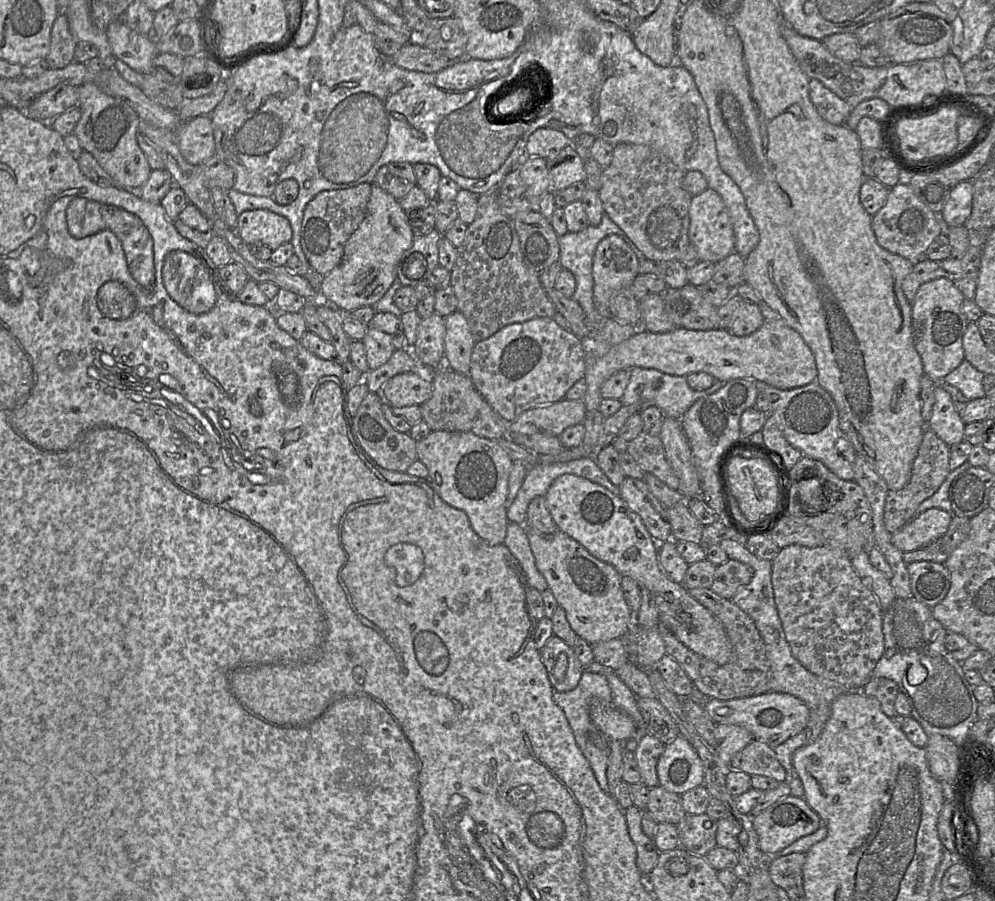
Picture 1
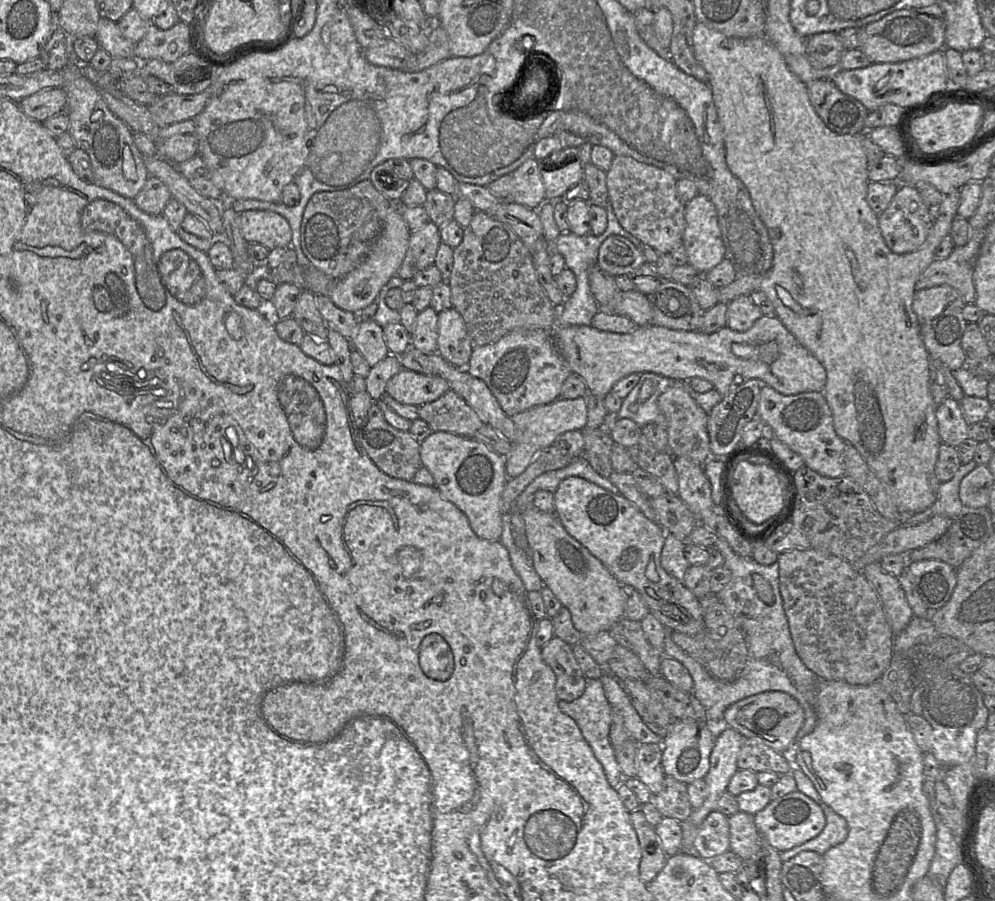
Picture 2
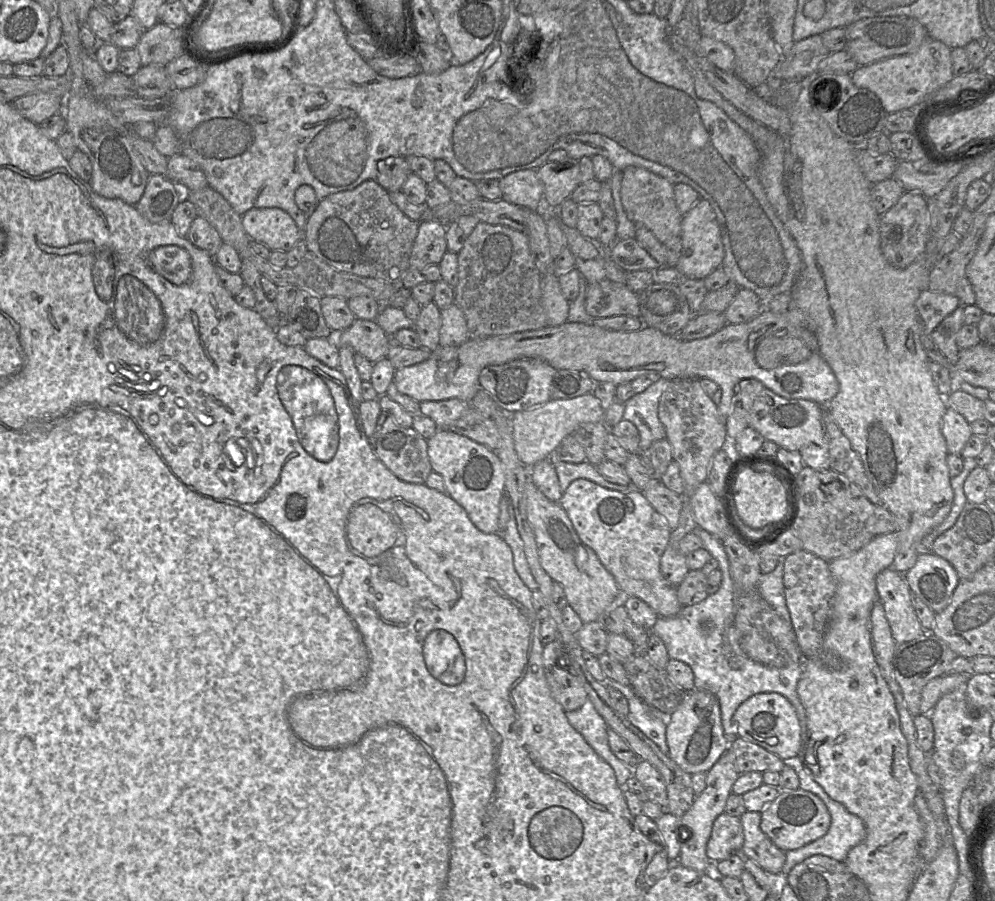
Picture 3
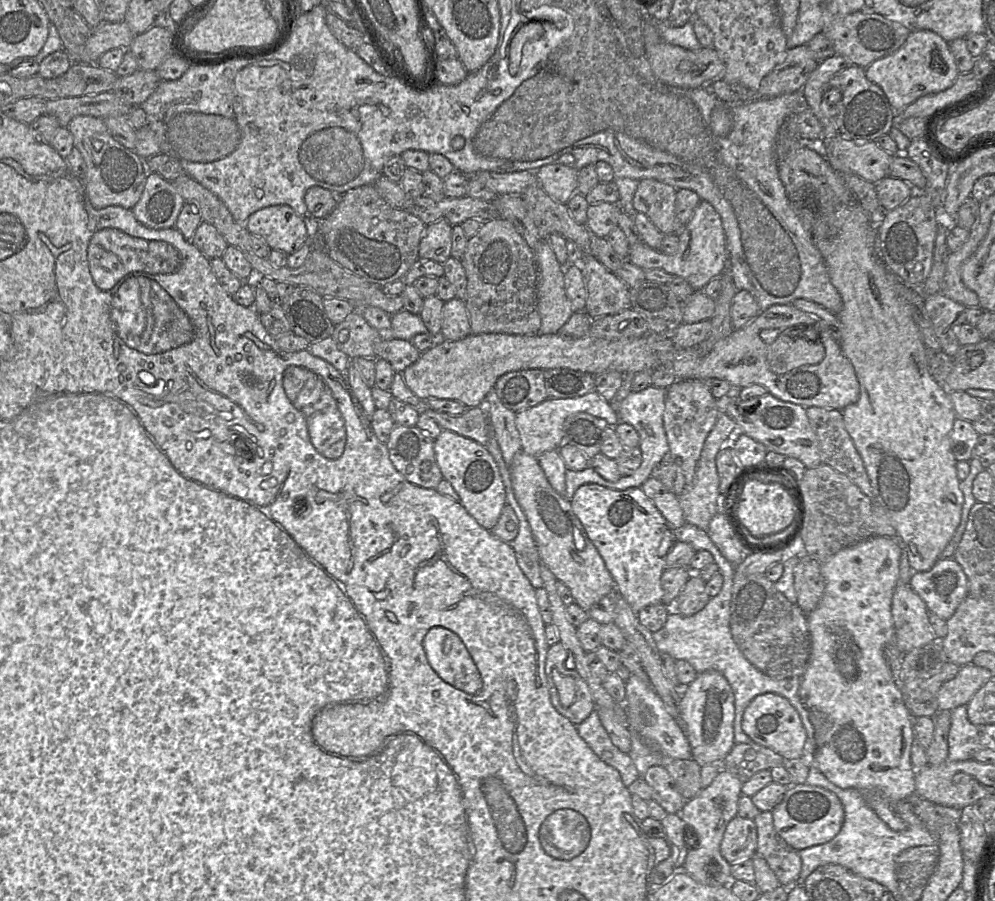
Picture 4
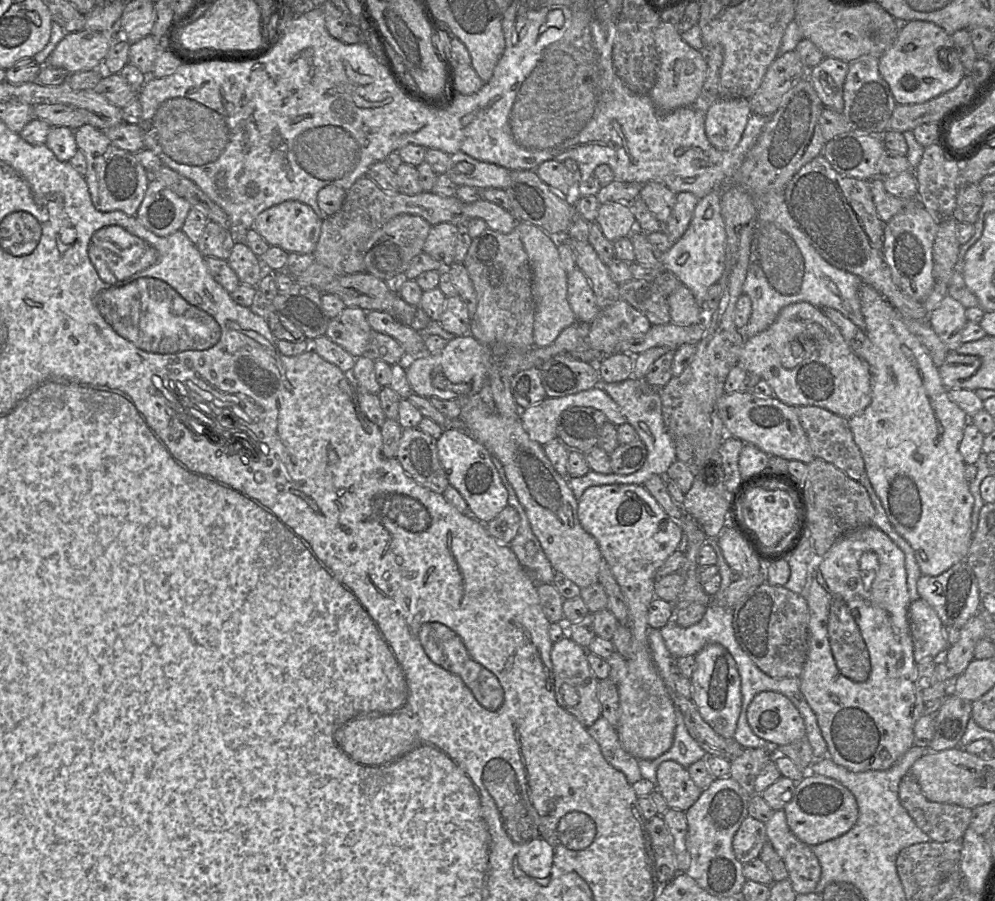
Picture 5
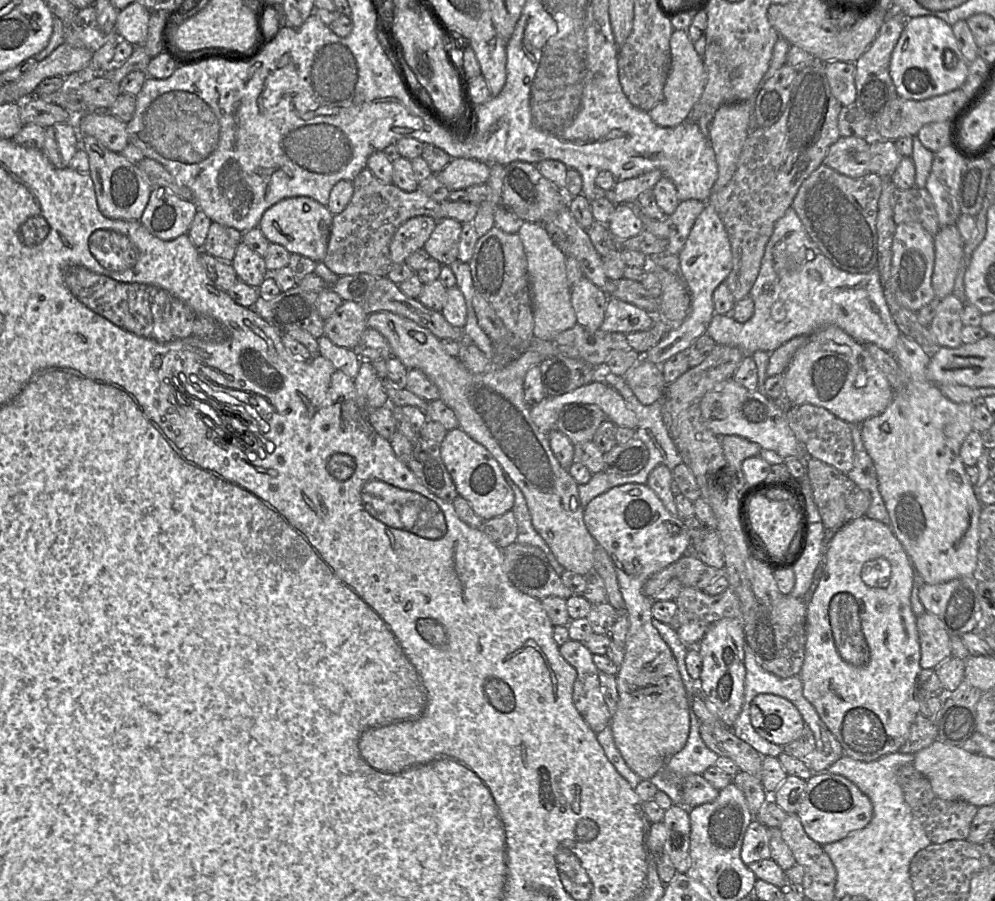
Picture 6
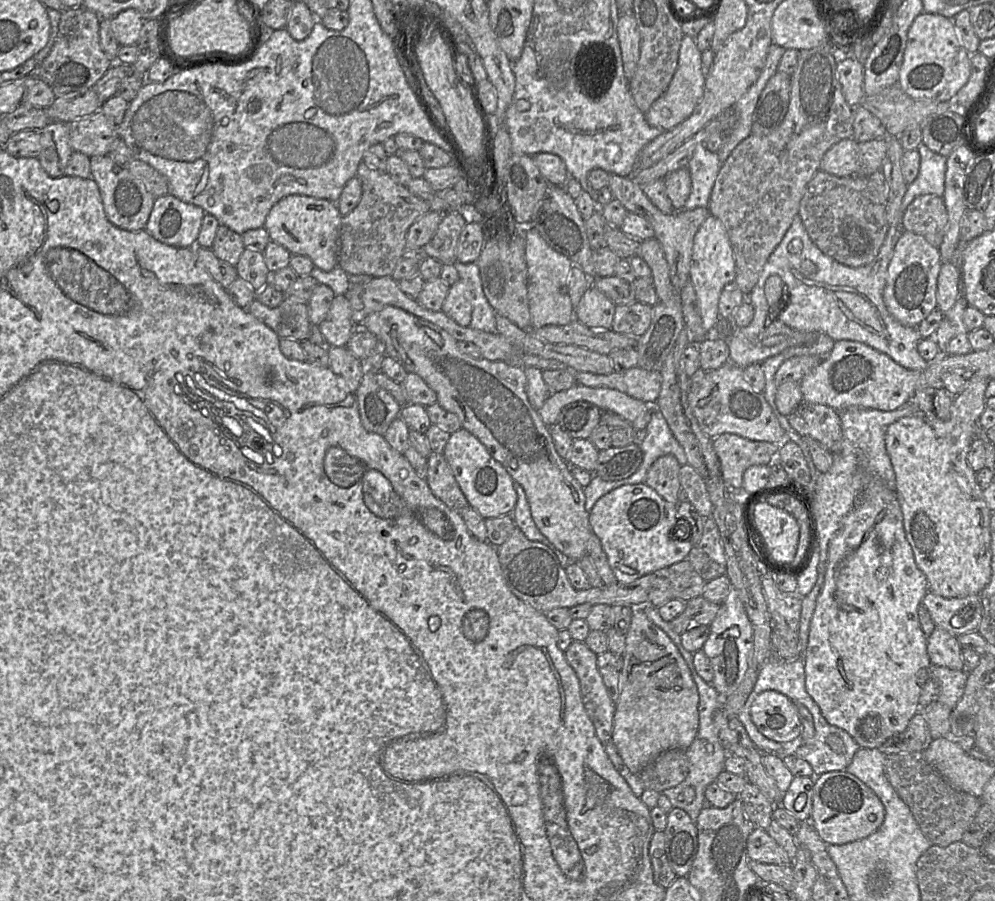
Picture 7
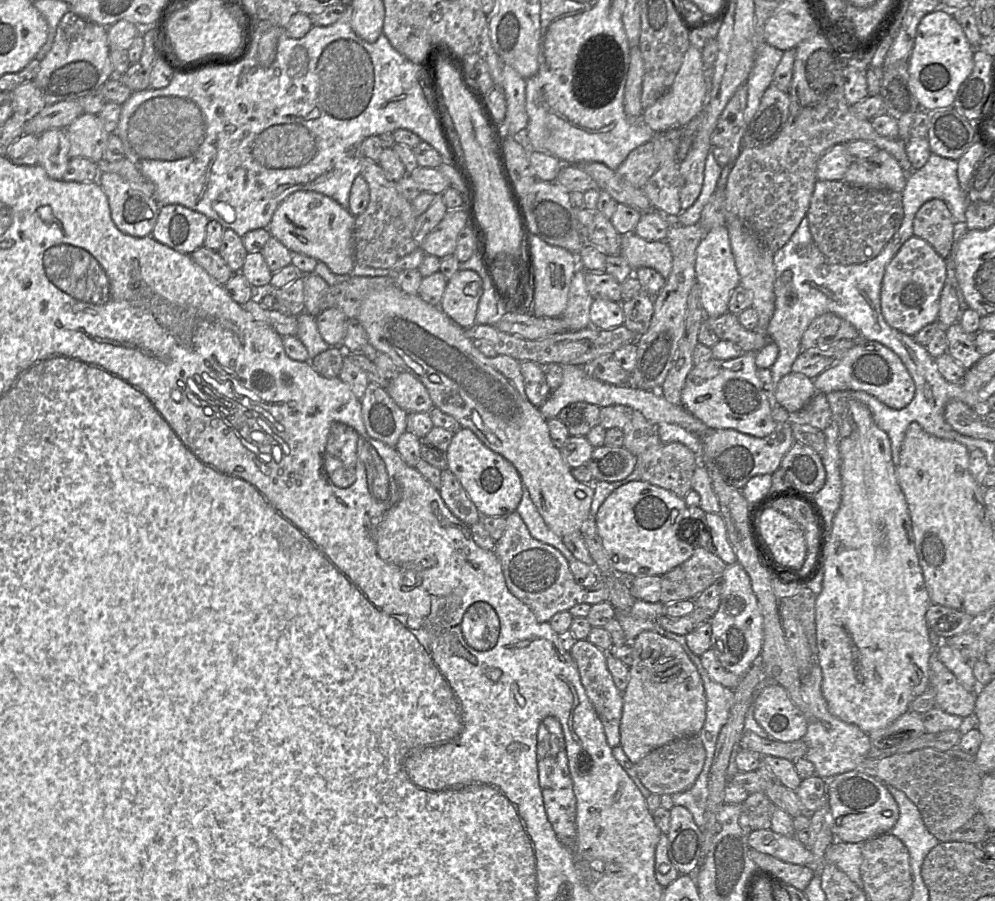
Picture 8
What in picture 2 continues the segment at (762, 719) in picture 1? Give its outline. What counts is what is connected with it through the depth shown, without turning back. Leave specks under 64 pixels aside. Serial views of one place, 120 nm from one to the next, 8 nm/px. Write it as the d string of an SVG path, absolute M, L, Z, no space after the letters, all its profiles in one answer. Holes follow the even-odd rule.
M767 691L730 705L724 712L724 723L721 725L738 731L746 739L763 743L782 754L791 770L801 770L796 763L795 739L804 721L804 710L795 698L781 691Z

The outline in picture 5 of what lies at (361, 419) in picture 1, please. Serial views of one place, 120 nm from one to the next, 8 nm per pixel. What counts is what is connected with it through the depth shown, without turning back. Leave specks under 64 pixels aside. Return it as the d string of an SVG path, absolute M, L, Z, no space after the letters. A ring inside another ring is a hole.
M418 428L403 429L396 459L419 485L442 494L449 486L439 461L437 440Z

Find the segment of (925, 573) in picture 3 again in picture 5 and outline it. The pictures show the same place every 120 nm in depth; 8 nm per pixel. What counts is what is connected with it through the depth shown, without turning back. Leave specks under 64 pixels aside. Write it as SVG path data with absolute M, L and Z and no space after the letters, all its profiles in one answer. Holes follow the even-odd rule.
M959 562L938 576L922 575L917 581L920 599L931 606L945 627L961 629L979 611L977 579L965 562Z

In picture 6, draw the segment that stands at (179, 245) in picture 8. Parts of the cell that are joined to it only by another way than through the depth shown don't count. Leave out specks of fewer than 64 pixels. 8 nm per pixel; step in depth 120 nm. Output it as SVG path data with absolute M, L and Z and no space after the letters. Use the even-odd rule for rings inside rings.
M152 187L139 221L154 236L173 240L187 234L197 211L193 200L184 200L163 187Z

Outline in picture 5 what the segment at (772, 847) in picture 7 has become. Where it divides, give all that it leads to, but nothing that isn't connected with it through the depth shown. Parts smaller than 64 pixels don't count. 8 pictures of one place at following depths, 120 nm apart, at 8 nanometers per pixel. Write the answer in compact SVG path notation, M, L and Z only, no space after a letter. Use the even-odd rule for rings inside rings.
M750 816L746 817L733 837L735 857L742 864L759 858L767 841L765 824Z

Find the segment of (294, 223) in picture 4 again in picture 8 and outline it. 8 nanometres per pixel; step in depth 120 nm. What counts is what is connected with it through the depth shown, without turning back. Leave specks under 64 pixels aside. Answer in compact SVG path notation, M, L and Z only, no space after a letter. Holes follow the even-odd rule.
M297 191L275 210L268 230L292 253L301 253L325 263L335 274L351 275L355 267L355 218L334 199L314 191Z

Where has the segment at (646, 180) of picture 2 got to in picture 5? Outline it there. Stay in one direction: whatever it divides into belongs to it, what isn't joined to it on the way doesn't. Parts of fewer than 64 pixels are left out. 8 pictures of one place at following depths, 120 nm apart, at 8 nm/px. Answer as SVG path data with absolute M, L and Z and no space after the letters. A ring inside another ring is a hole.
M648 182L642 186L639 199L645 202L657 220L664 225L675 206L676 194L662 183Z

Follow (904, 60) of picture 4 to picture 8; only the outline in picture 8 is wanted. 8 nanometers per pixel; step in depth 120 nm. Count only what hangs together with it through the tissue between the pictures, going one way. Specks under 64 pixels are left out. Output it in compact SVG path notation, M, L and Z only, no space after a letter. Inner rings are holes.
M940 7L921 19L908 59L908 74L910 91L922 110L935 112L952 108L959 87L974 68L974 52L975 48L949 9Z

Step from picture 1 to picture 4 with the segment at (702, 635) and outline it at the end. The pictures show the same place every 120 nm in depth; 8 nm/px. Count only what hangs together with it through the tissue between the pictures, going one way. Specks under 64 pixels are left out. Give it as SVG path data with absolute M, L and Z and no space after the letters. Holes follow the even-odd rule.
M598 484L580 486L570 500L573 513L581 522L588 538L603 558L606 568L615 581L615 591L638 613L645 607L662 603L661 577L666 559L676 543L676 530L662 516L653 502L639 488L613 490Z

